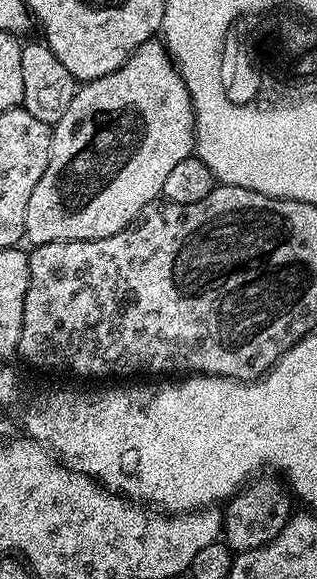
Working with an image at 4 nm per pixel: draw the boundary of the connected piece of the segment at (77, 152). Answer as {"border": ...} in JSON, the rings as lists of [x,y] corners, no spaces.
{"border":[[[162,40],[141,43],[120,69],[80,84],[73,103],[51,131],[49,167],[29,195],[24,238],[32,246],[62,241],[96,241],[126,229],[141,210],[162,194],[169,171],[195,153],[195,106],[176,62]]]}

